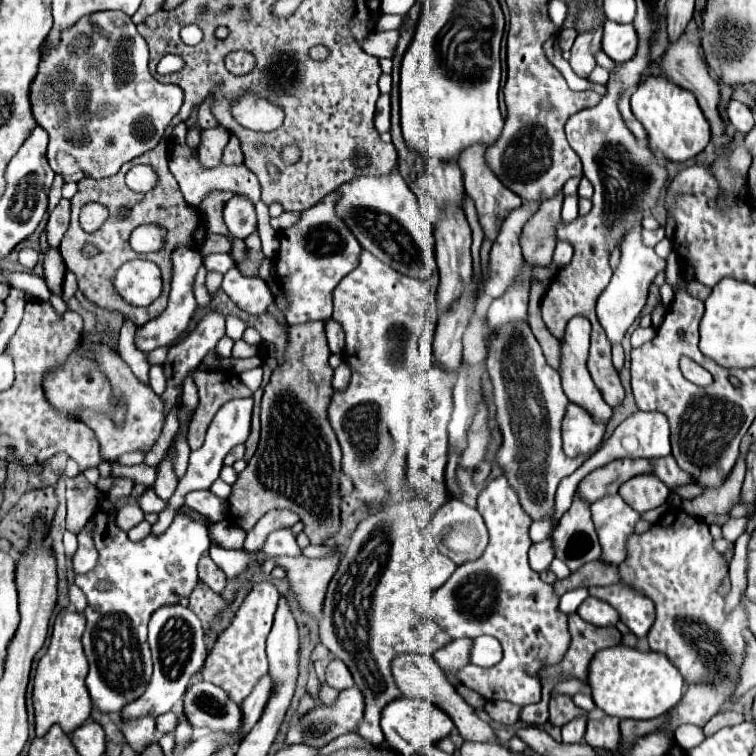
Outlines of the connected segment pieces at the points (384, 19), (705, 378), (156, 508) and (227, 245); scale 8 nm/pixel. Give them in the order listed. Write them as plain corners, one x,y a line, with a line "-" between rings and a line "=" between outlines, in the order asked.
381,13
379,15
379,21
377,21
377,29
379,31
389,31
389,29
399,29
401,23
403,23
403,15
387,15
387,13
=
683,357
683,359
681,359
681,371
683,371
683,375
685,375
691,383
695,383
695,385
699,385
699,387
707,387
707,385
713,383
713,377
707,373
707,369
703,369
701,365
697,365
697,363
691,361
689,357
=
149,487
141,493
141,511
143,513
161,513
165,509
165,505
169,505
169,501
161,499
153,487
=
211,233
211,235
207,235
207,239
205,239
203,247
199,247
199,251
201,251
201,255
227,253
227,251
231,251
231,241
225,235
213,235

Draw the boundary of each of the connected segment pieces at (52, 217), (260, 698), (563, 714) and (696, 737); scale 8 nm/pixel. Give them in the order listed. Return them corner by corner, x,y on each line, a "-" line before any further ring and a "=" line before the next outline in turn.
61,199
55,209
49,213
46,224
48,243
59,243
61,241
61,237
65,235
65,231
69,227
70,214
71,200
=
265,675
253,689
253,693
243,701
241,705
241,713
243,713
243,719
241,719
241,729
243,733
251,731
251,727
259,721
261,713
263,713
263,707
267,703
271,695
271,679
269,675
=
555,695
551,697
549,703
549,721
557,727
563,727
565,723
573,721
575,717
585,717
587,711
583,711
581,707
577,707
569,695
=
681,725
675,731
675,743
681,749
691,749
691,747
699,745
703,739
705,739
705,735
703,735
701,727
695,727
695,725

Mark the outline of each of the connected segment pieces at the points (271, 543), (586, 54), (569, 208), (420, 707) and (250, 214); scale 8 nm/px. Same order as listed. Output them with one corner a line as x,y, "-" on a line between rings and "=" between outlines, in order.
279,529
279,531
273,531
265,545
263,545
263,551
265,555
269,557
275,557
275,555
291,555
291,557
299,557
301,555
301,549
295,541
295,537
291,535
291,529
=
603,27
595,29
593,33
577,35
577,39
571,47
569,64
579,77
589,77
589,73
595,68
593,53
601,49
601,33
603,33
=
567,195
565,203
563,203
563,221
573,221
577,217
577,203
579,203
579,195
=
397,697
395,701
387,703
381,711
381,729
385,733
387,743
393,749
407,751
407,753
417,753
419,749
437,743
439,739
447,737
449,731
453,729
453,721
447,717
445,711
437,709
437,705
425,701
425,699
407,699
407,697
=
233,197
229,205
225,205
223,217
225,217
225,225
229,227
231,235
237,239
245,239
257,227
255,207
251,205
251,201
243,197

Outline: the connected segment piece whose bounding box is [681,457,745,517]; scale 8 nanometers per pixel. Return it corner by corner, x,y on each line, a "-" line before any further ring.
739,457
731,473
733,475
719,489
703,491
699,497
691,501
681,501
681,509
693,517
705,517
707,513
721,513
721,511
725,513
741,493
741,485
745,479
745,461
742,457

